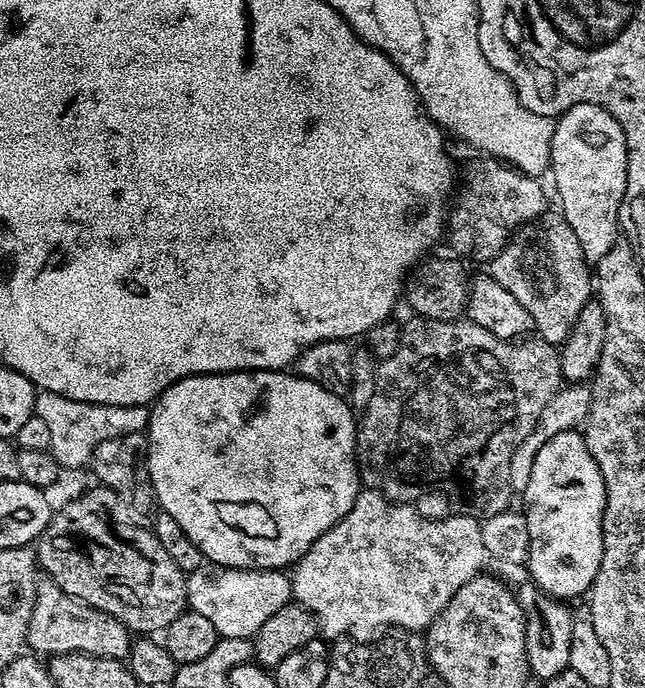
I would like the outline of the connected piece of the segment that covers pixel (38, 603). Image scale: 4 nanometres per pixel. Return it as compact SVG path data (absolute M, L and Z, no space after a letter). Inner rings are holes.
M37 579L34 614L30 614L27 643L27 647L37 657L51 658L81 652L87 656L103 656L105 660L124 662L128 659L133 639L133 633L122 622L118 622L118 618L94 606L83 604L78 598L66 594L62 586L50 579Z

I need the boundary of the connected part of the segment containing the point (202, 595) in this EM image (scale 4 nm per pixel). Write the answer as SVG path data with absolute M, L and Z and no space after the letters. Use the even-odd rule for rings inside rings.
M208 562L203 568L187 573L187 577L188 608L206 617L220 638L246 640L255 636L266 618L278 614L292 600L292 578L284 570L223 568Z

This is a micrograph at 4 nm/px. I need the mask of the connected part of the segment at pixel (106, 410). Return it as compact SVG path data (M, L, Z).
M41 389L35 398L34 414L43 419L46 427L49 428L49 452L61 469L68 470L68 468L87 467L91 463L94 449L102 442L128 433L144 432L151 411L147 405L124 407L78 402L76 399Z

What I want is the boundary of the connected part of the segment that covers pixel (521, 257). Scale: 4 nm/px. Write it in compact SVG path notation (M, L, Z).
M559 215L550 216L519 229L492 259L490 272L514 298L518 298L518 302L522 302L522 306L526 306L530 318L534 318L539 339L559 346L570 334L574 318L578 318L582 306L586 306L593 295L594 276L574 230L570 230Z

